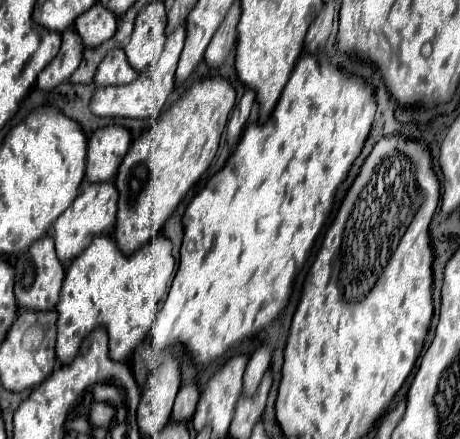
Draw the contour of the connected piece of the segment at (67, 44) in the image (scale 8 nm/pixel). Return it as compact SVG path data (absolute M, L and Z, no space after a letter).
M69 27L67 31L63 31L63 45L57 53L57 57L39 73L37 77L37 87L39 89L53 89L57 87L61 81L69 79L75 69L79 67L81 59L83 59L83 41L79 39L79 35Z

